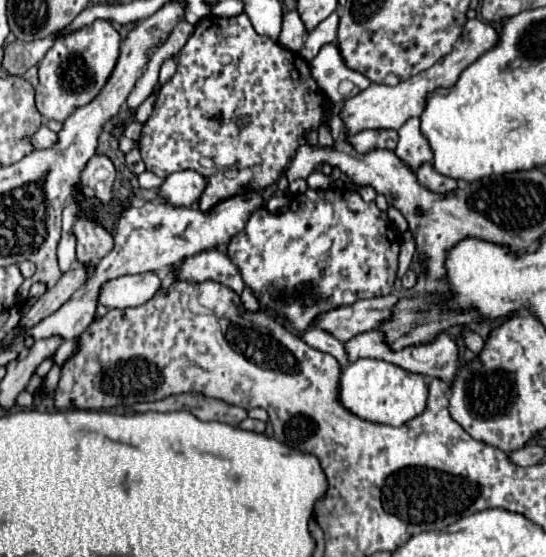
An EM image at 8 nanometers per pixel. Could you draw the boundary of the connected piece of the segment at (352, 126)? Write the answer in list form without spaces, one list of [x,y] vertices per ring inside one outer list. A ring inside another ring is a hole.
[[[474,18],[468,20],[458,42],[454,44],[454,50],[450,54],[446,54],[442,60],[438,60],[432,68],[412,76],[410,80],[404,80],[402,84],[396,86],[386,86],[386,84],[370,84],[366,90],[362,90],[360,94],[344,100],[342,108],[340,108],[340,118],[344,122],[344,134],[354,136],[362,130],[370,130],[370,128],[384,128],[384,130],[398,130],[408,118],[412,116],[420,116],[426,108],[426,96],[432,94],[438,88],[450,88],[456,84],[458,76],[474,62],[478,60],[478,56],[482,56],[482,52],[490,50],[498,40],[496,30]]]

